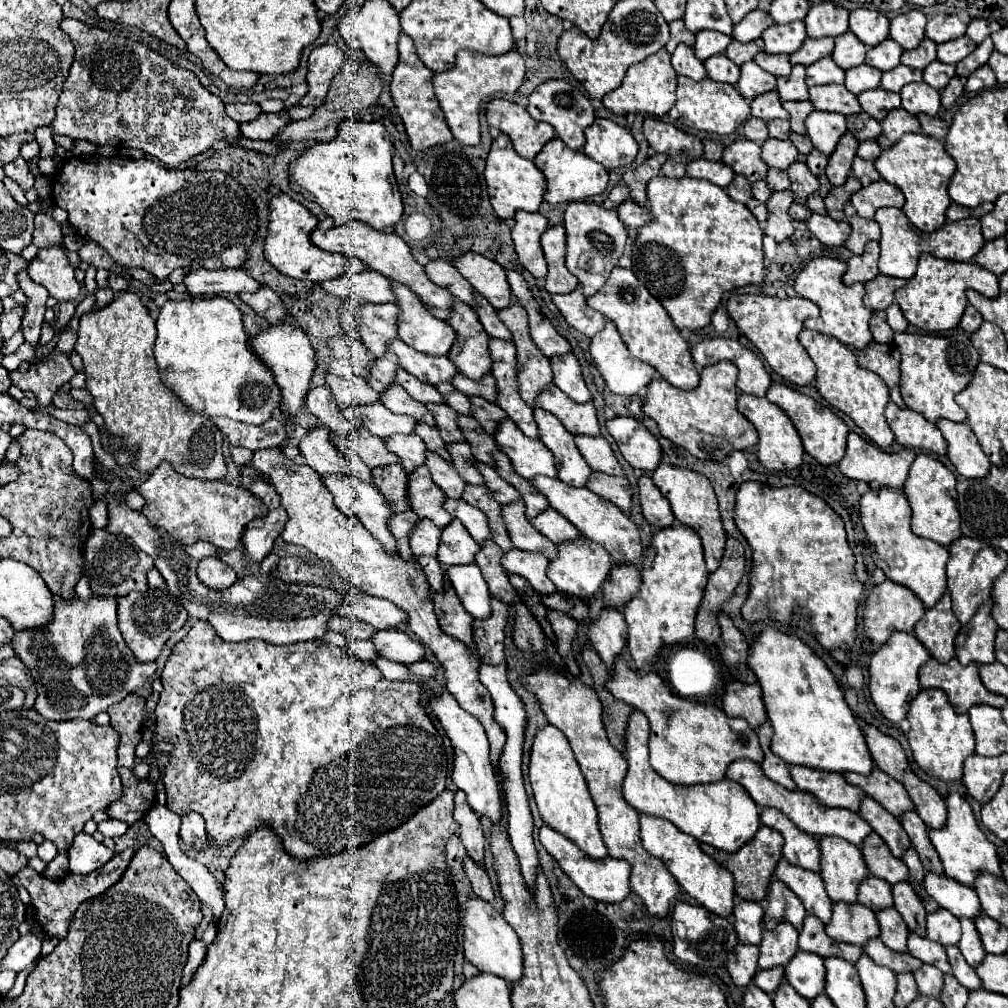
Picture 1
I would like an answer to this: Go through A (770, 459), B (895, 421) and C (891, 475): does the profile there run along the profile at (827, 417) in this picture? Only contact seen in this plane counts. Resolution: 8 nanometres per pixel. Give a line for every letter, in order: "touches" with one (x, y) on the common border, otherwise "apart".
A: touches (790, 420)
B: apart
C: touches (845, 447)

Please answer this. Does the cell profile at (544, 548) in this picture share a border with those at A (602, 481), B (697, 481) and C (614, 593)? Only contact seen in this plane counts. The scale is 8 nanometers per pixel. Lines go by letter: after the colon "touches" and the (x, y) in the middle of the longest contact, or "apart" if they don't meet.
A: apart
B: apart
C: apart

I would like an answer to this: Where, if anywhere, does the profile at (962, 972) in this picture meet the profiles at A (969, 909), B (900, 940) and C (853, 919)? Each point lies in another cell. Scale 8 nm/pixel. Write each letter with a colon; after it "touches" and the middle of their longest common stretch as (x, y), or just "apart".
A: apart
B: apart
C: apart

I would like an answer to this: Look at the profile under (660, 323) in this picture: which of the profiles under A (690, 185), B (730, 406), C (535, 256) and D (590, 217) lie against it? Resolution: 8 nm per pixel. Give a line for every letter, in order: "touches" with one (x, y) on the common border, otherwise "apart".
A: touches (656, 298)
B: touches (681, 388)
C: apart
D: touches (604, 285)

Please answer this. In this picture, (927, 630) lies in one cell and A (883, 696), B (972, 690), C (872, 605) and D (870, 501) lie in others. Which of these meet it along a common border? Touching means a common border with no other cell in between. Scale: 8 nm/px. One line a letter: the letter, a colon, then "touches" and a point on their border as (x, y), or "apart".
A: touches (922, 644)
B: touches (942, 662)
C: touches (919, 620)
D: touches (938, 600)

